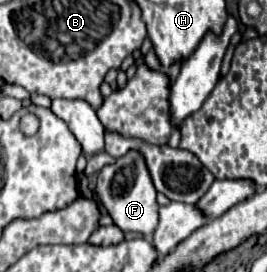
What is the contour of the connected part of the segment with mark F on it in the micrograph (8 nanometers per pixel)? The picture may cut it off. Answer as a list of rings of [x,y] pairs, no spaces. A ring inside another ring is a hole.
[[[129,151],[127,155],[119,157],[113,165],[103,167],[97,177],[95,193],[97,193],[99,205],[109,213],[109,217],[113,219],[113,225],[117,225],[123,233],[133,231],[149,237],[155,231],[157,219],[159,219],[159,205],[155,201],[157,191],[151,183],[145,161],[137,151]]]

